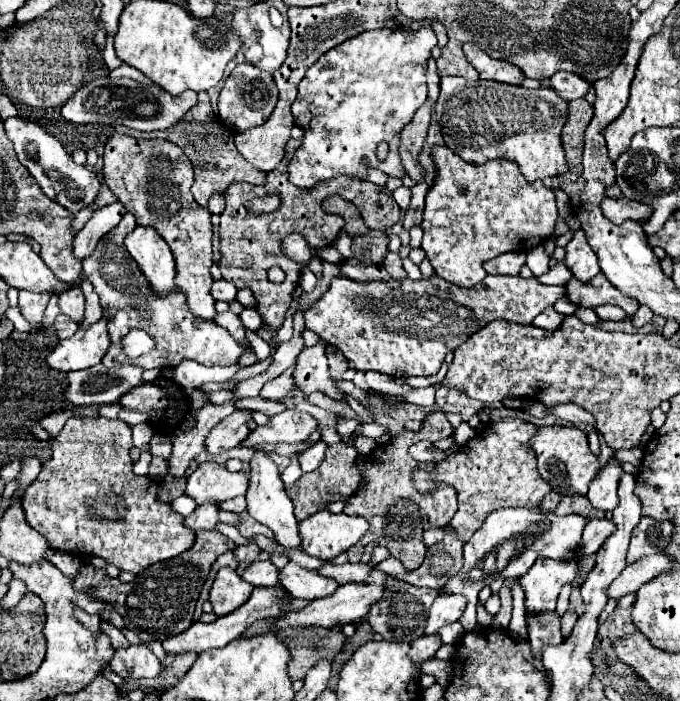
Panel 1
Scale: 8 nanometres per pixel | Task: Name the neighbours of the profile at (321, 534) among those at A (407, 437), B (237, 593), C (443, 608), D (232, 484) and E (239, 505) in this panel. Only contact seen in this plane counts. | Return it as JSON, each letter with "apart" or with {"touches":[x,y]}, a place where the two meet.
{"A":{"touches":[364,533]},"B":"apart","C":"apart","D":"apart","E":"apart"}

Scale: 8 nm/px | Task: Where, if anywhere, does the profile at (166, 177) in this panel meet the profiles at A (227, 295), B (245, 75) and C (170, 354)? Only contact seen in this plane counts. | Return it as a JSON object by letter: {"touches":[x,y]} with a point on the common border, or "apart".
{"A":{"touches":[211,292]},"B":"apart","C":{"touches":[189,308]}}

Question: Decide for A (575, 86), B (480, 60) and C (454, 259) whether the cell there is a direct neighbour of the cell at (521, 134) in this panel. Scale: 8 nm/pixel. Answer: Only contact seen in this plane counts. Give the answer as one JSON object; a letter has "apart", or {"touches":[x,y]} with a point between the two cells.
{"A":{"touches":[557,92]},"B":{"touches":[499,81]},"C":{"touches":[493,159]}}

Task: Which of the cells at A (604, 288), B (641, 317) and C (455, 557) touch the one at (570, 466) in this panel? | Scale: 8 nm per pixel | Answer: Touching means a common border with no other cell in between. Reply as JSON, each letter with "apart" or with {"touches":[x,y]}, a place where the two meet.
{"A":"apart","B":"apart","C":"apart"}

